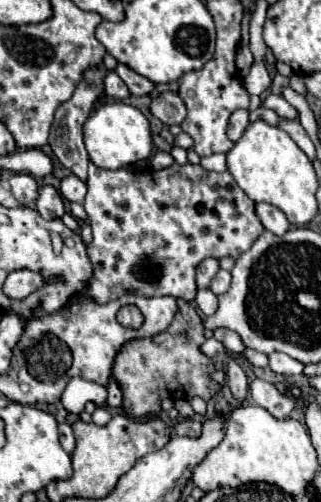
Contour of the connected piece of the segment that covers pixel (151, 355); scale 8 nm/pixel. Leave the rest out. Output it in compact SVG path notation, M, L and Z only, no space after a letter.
M179 299L179 311L169 325L167 331L143 339L143 341L129 341L119 351L113 363L113 377L123 393L123 411L127 417L151 417L161 413L161 401L167 395L179 393L187 401L193 397L201 397L209 401L221 391L221 385L211 379L215 371L213 361L201 353L201 345L205 341L205 327L203 319L197 315L191 303Z

